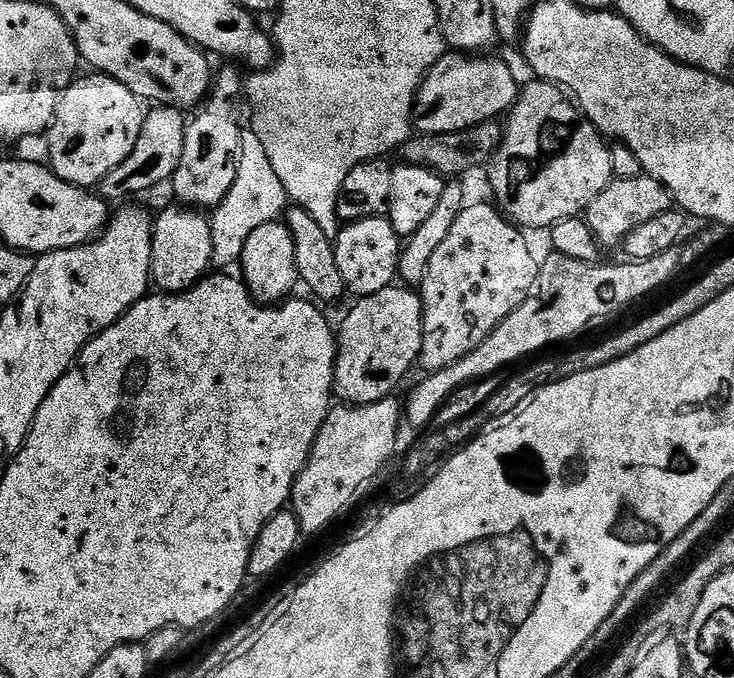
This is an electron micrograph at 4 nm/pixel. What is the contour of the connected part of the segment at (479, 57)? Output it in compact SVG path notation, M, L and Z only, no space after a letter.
M452 50L429 70L416 91L412 107L417 133L433 136L461 132L503 117L511 109L518 95L516 76L502 61L490 57L488 54L465 54Z

